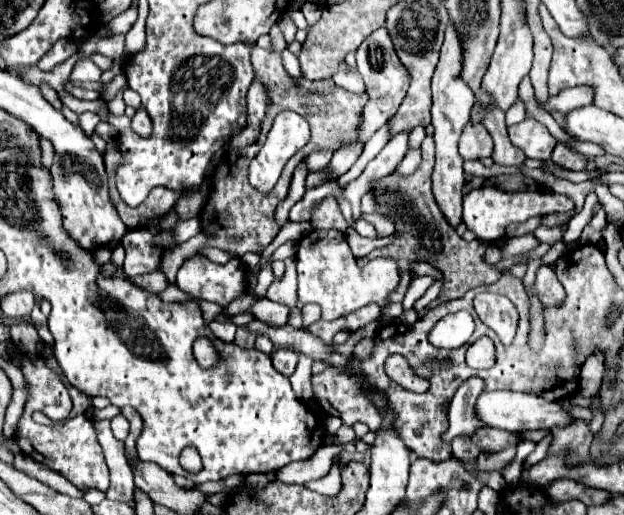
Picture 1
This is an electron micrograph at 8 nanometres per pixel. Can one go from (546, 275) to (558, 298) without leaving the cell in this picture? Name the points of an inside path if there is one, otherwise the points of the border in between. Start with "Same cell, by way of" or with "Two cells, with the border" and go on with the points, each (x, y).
Same cell, by way of (554, 287)

